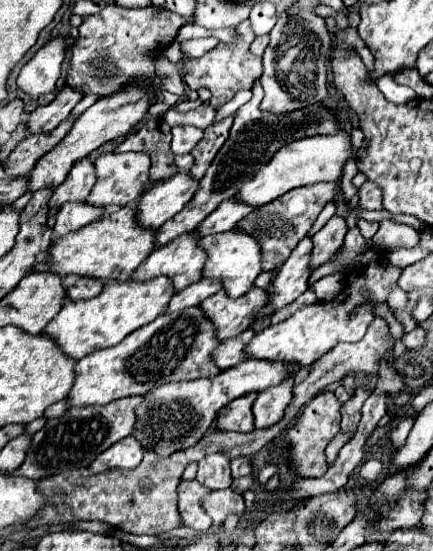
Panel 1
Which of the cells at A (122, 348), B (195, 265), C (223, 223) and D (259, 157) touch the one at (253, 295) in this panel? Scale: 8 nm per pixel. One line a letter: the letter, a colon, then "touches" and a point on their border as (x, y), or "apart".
A: touches (211, 323)
B: apart
C: apart
D: apart

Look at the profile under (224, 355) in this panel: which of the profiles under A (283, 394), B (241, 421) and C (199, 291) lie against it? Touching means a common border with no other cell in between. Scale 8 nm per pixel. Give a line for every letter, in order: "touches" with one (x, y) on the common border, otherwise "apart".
A: apart
B: apart
C: apart

